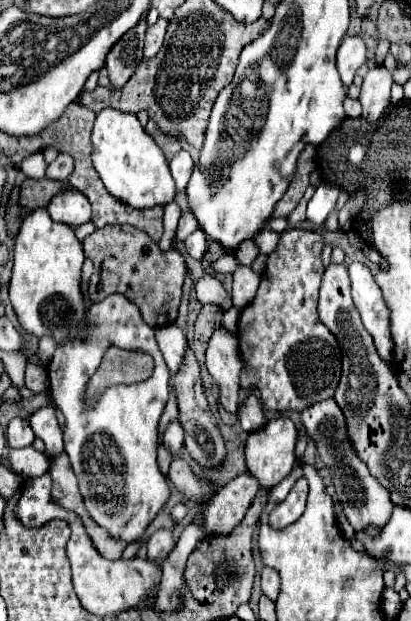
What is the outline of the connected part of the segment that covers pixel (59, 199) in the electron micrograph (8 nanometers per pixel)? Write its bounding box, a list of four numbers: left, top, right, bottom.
[47,187,91,227]

